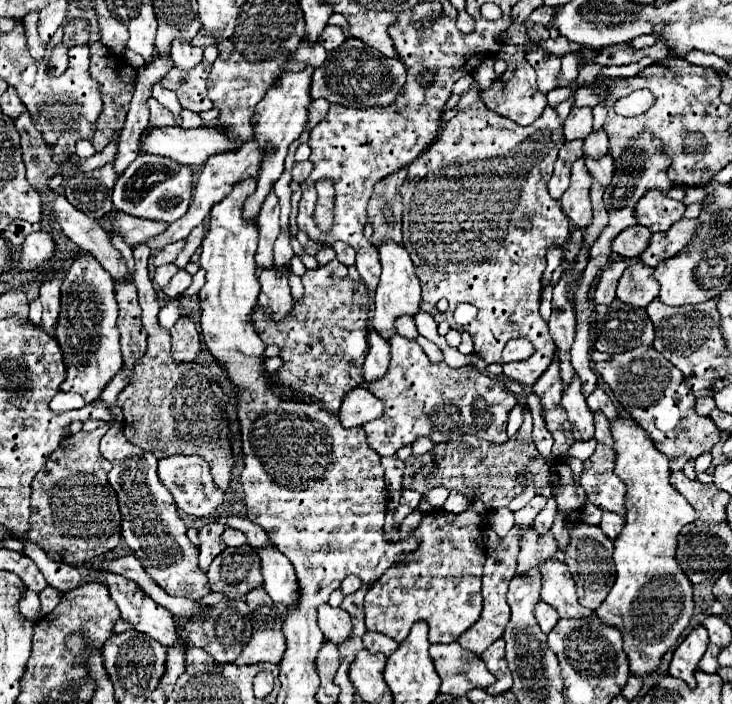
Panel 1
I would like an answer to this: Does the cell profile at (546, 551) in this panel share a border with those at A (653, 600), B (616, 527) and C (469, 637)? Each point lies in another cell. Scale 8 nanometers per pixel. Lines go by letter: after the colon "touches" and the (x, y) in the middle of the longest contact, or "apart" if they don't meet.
A: apart
B: apart
C: touches (517, 556)

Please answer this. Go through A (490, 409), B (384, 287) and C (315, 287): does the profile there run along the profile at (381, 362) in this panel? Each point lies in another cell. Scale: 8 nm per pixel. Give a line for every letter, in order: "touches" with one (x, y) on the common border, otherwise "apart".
A: touches (387, 368)
B: touches (380, 335)
C: touches (365, 358)

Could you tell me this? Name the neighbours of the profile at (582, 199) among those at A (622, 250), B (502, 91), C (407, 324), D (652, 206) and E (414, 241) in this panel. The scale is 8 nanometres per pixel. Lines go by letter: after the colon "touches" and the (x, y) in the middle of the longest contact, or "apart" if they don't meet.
A: apart
B: apart
C: apart
D: apart
E: touches (563, 212)

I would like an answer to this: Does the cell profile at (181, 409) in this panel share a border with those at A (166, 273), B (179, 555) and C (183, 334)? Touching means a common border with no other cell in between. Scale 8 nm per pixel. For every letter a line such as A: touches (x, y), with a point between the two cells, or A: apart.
A: touches (154, 283)
B: touches (136, 445)
C: touches (171, 352)

